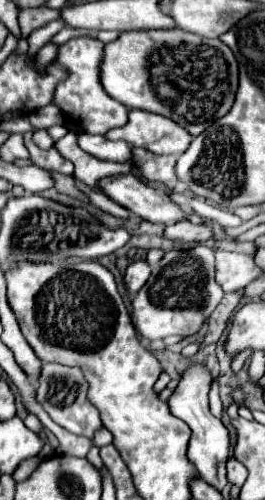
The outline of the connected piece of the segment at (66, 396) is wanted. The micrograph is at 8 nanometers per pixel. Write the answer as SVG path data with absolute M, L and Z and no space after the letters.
M42 363L42 371L36 387L36 401L48 411L48 415L64 429L76 435L84 435L88 439L94 437L94 431L102 427L100 413L88 401L88 381L78 367L68 367L60 363Z

